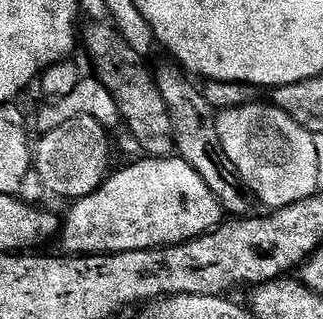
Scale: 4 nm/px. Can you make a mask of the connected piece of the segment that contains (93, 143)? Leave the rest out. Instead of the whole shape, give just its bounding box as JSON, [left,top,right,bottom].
[33,117,111,202]

